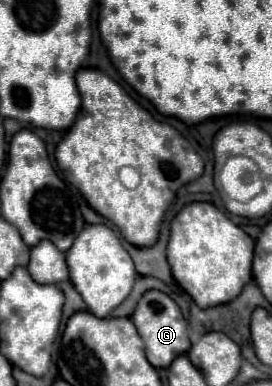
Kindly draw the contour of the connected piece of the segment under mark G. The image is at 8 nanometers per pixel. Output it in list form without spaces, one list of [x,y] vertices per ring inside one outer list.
[[[163,291],[143,293],[143,297],[139,299],[137,309],[135,309],[131,319],[137,327],[137,333],[141,335],[143,343],[145,343],[145,355],[155,369],[169,367],[171,361],[177,355],[183,355],[183,353],[189,351],[191,341],[189,341],[189,335],[187,335],[187,321],[183,319],[179,305],[169,295],[165,295]]]

